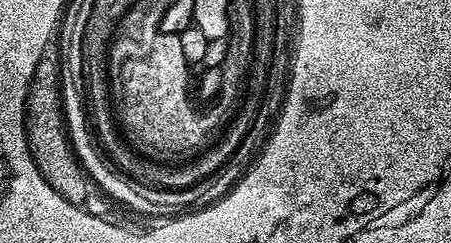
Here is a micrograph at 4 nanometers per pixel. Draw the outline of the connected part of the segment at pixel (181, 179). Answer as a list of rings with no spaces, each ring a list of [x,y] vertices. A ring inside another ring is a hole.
[[[249,112],[247,114],[240,114],[234,122],[231,120],[229,122],[229,125],[231,124],[230,130],[228,130],[226,134],[223,132],[201,155],[195,156],[193,158],[193,161],[195,160],[194,165],[186,165],[190,163],[170,164],[160,161],[149,161],[146,157],[138,156],[138,154],[126,144],[125,137],[122,136],[119,126],[115,124],[113,120],[110,120],[111,122],[95,120],[92,128],[94,130],[94,139],[97,141],[99,149],[101,149],[102,154],[106,156],[106,160],[109,161],[119,173],[125,175],[130,181],[136,182],[137,185],[145,185],[148,189],[177,191],[180,189],[193,190],[195,187],[201,185],[205,177],[213,177],[214,174],[229,161],[230,156],[236,151],[236,147],[240,147],[240,139],[244,139],[244,135],[248,135],[248,127],[250,126],[251,120],[252,117]]]

